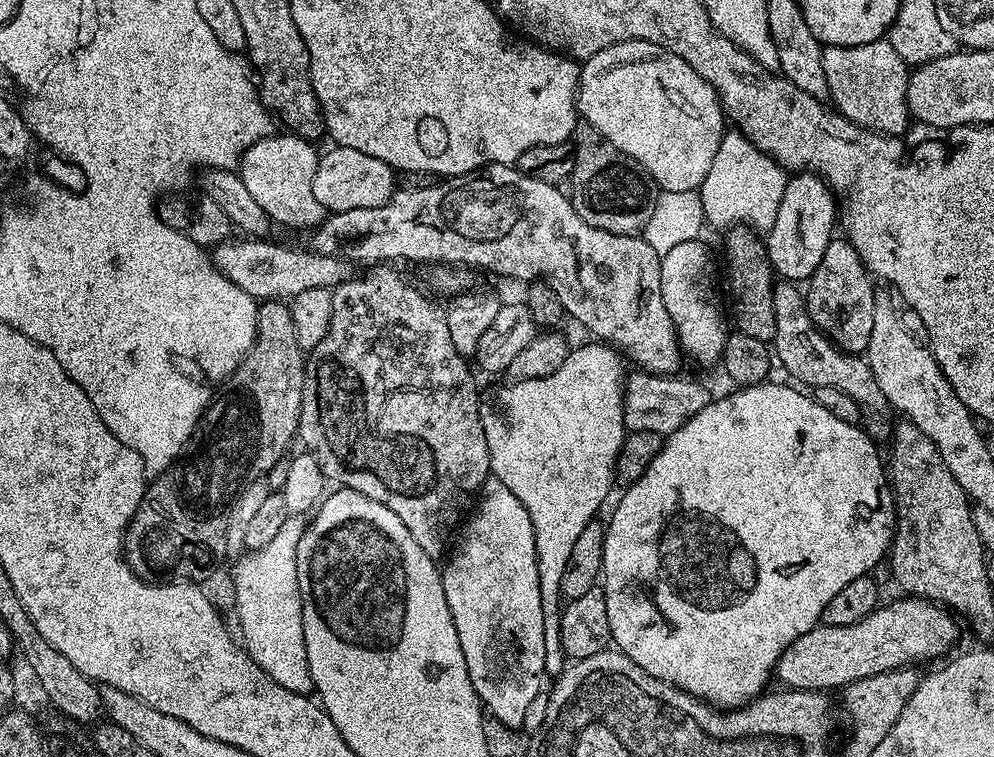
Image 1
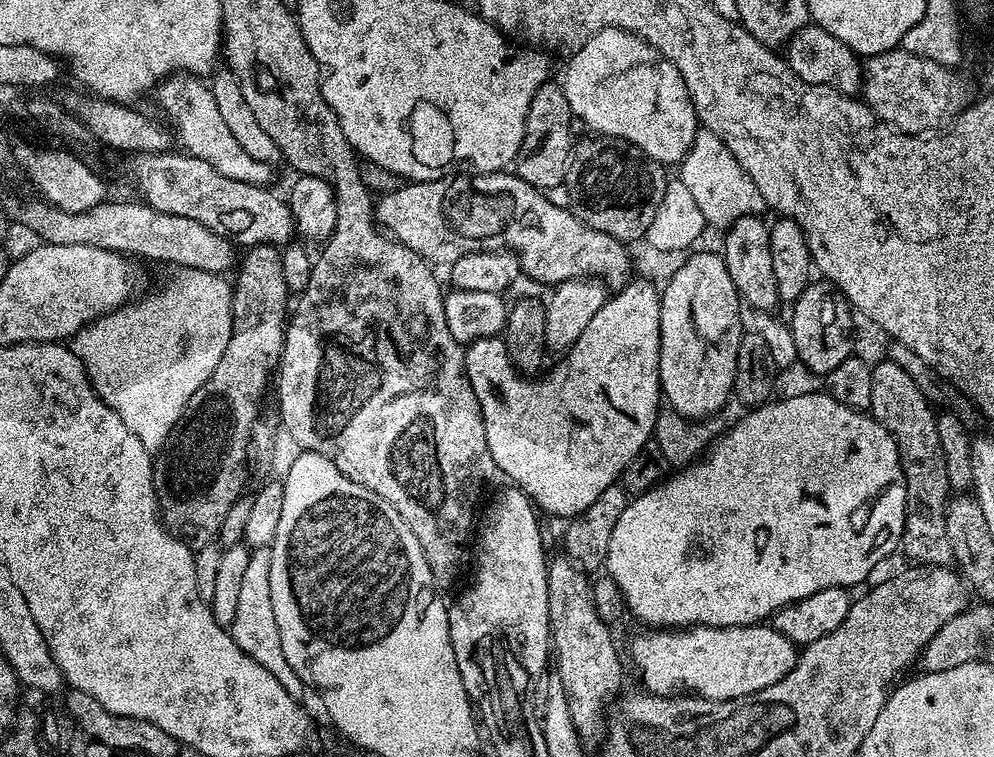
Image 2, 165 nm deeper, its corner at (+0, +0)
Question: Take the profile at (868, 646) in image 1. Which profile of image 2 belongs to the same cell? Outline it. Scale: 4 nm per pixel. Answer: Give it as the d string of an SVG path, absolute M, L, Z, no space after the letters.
M700 626L695 630L685 631L683 634L648 634L652 636L640 636L632 644L632 660L636 663L636 668L640 671L641 678L644 679L645 686L643 685L643 687L651 695L671 698L683 690L685 693L709 702L715 702L715 700L736 700L732 702L744 702L749 698L759 697L756 696L759 692L764 692L767 688L772 688L775 684L782 683L796 668L797 645L793 644L791 640L786 639L783 632L777 630L775 627L772 627L773 629L764 627L768 626L753 626L750 628L705 628Z

